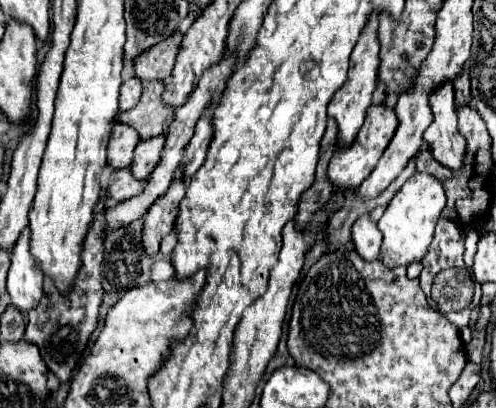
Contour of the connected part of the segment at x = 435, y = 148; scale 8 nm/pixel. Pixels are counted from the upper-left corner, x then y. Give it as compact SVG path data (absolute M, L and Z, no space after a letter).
M452 84L438 88L438 92L430 96L430 106L434 112L434 122L424 132L424 142L434 160L450 170L460 170L466 156L466 138L458 132Z

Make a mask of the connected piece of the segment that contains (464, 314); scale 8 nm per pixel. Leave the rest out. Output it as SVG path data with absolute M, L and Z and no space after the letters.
M476 288L476 300L472 300L472 304L470 304L468 308L464 308L464 310L460 310L460 312L450 312L450 314L444 314L444 316L446 316L452 324L456 324L458 328L468 326L468 322L470 322L470 312L472 312L474 306L478 306L478 294L480 294L480 288Z

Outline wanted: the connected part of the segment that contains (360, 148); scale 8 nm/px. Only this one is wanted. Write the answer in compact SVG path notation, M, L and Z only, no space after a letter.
M374 104L368 108L366 112L366 120L364 126L360 128L360 132L356 134L354 142L350 146L338 148L330 160L328 166L328 180L334 188L338 190L348 190L348 188L358 188L374 170L374 166L378 164L382 152L386 150L390 136L394 136L394 128L398 126L398 118L394 116L394 108L388 108L386 104Z

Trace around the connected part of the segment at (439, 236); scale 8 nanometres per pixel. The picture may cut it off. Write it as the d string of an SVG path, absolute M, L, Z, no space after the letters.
M444 216L438 220L436 236L428 248L428 254L422 258L422 274L420 274L420 288L430 298L432 278L450 266L464 266L464 230L454 220L446 220Z

